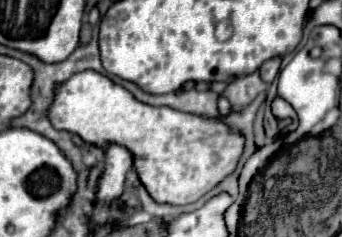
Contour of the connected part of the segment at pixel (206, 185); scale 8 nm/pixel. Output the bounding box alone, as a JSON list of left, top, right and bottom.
[48,70,244,204]

